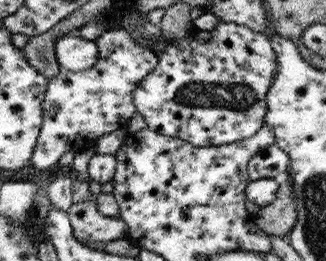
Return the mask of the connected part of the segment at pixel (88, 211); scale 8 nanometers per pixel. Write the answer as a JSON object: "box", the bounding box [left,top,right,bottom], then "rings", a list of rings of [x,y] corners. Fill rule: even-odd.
{"box":[68,201,128,244],"rings":[[[93,201],[72,203],[68,217],[73,234],[83,244],[91,241],[109,243],[126,237],[128,233],[127,223],[123,219],[99,213]]]}

